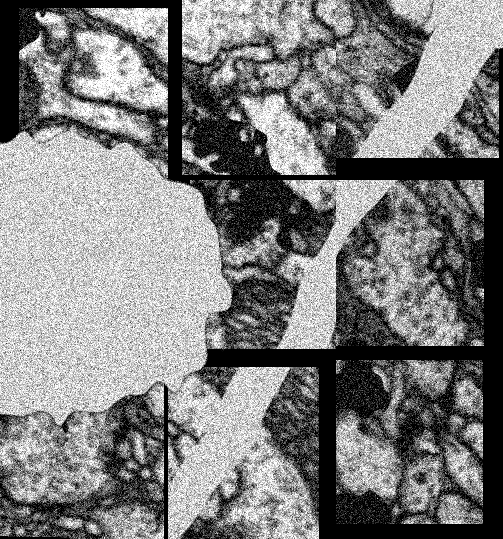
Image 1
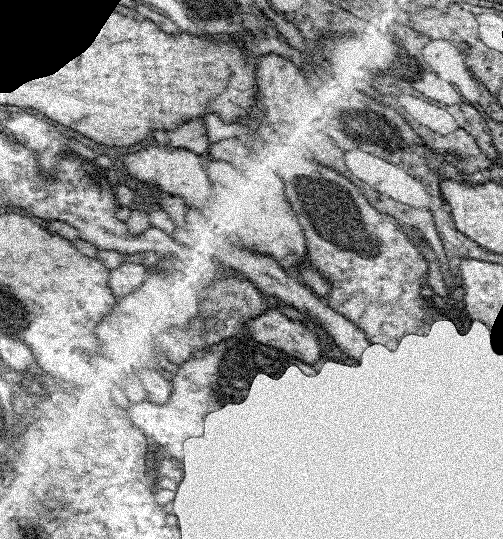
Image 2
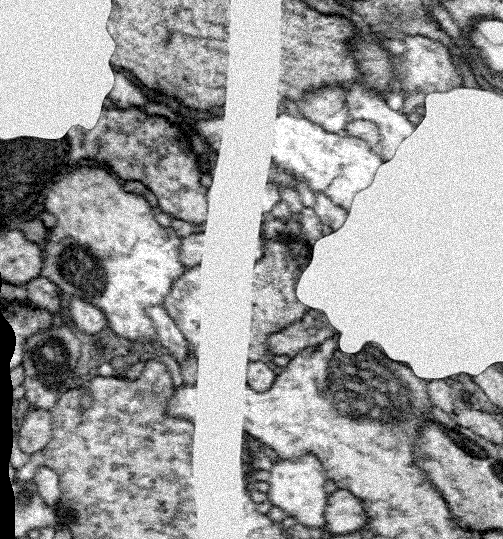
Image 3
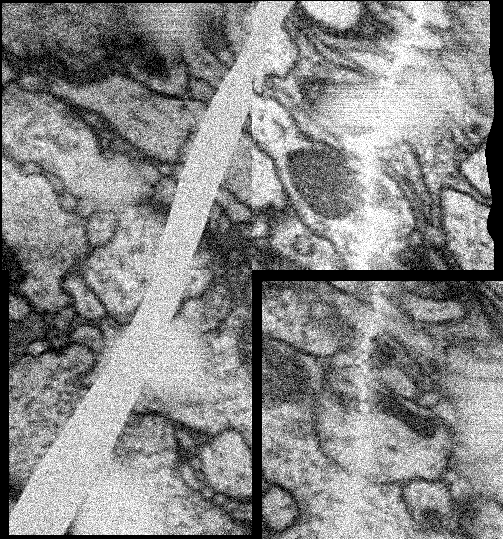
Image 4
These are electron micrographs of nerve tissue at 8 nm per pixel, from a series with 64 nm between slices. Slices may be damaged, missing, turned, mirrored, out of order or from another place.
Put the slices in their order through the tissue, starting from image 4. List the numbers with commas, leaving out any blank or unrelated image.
4, 3, 2, 1

